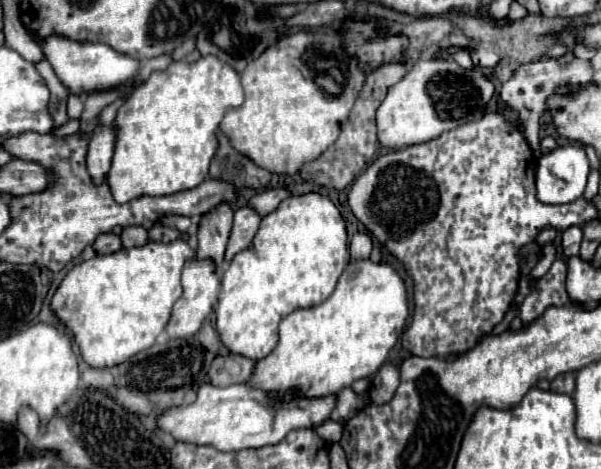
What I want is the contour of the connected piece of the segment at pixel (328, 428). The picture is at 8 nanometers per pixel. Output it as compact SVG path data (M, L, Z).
M327 419L327 421L323 421L321 425L313 427L313 431L315 431L321 439L325 439L327 443L337 443L337 441L341 439L341 425L335 423L335 421L331 421L331 419Z

